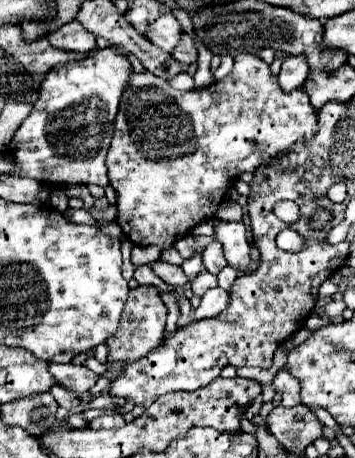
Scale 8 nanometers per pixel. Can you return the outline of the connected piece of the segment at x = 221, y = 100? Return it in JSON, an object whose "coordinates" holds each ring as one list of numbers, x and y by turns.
{"coordinates":[[244,52,242,56,234,58,234,68,224,80,212,82,206,88,194,88,194,90,188,90,188,92,180,92,180,90,170,88,164,78,158,78,158,76,154,76,150,72,132,74,130,76,130,84,128,84,128,88,126,88,122,100,120,100,120,110,118,110,118,116,114,120,116,122,114,124,114,138,112,138,112,144,108,148,108,156,106,156,108,178,110,178,110,184,114,186,114,190,118,194,118,202,116,202,118,218,116,218,116,222,124,230,124,236,136,246,158,246,160,250,170,248,176,240,180,240,182,236,190,234,194,226,198,226,204,220,214,218,216,210,226,200,228,190,232,188,232,184,238,180,238,176,242,172,256,172,260,166,268,166,278,156,288,154,296,144,308,142,314,136,316,128,318,128,318,124,316,124,318,118,316,116,318,116,318,112,310,104,310,98,306,96,304,88,296,88,294,92,282,92,282,88,278,84,278,78,270,72,270,66,262,58,258,58,254,54,248,54,248,52]]}

